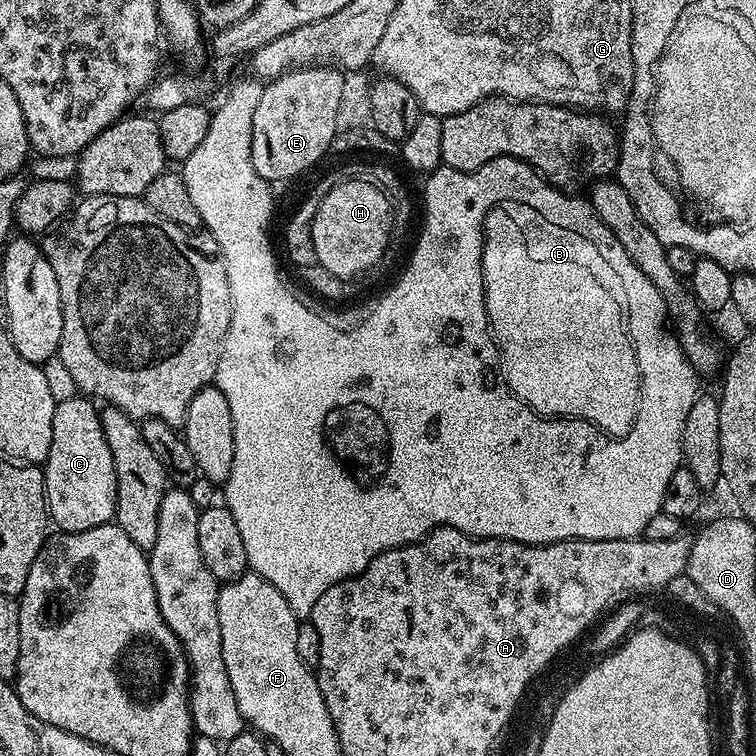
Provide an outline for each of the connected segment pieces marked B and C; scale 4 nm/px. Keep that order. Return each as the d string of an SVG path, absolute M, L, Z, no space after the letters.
M503 200L488 212L484 219L484 249L482 250L482 278L484 279L484 305L488 322L499 347L504 381L508 388L524 404L549 418L584 420L613 438L624 436L634 426L640 405L640 367L636 361L636 345L628 333L627 292L622 286L614 266L586 238L574 234L574 230L562 230L560 224L542 218L538 210L513 200Z
M83 394L68 396L61 399L54 410L54 426L52 427L52 441L50 442L50 454L44 461L44 501L48 504L48 514L53 525L57 524L60 532L81 532L82 530L94 530L94 526L113 523L116 514L116 467L114 458L110 458L110 446L106 446L106 434L102 434L102 422L100 421L100 408L89 397Z

